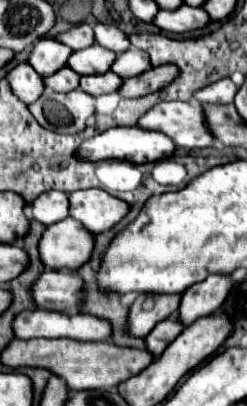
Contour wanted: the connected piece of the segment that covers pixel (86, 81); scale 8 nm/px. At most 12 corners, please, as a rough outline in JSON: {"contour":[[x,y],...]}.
{"contour":[[118,74],[82,76],[80,88],[90,96],[120,90]]}

